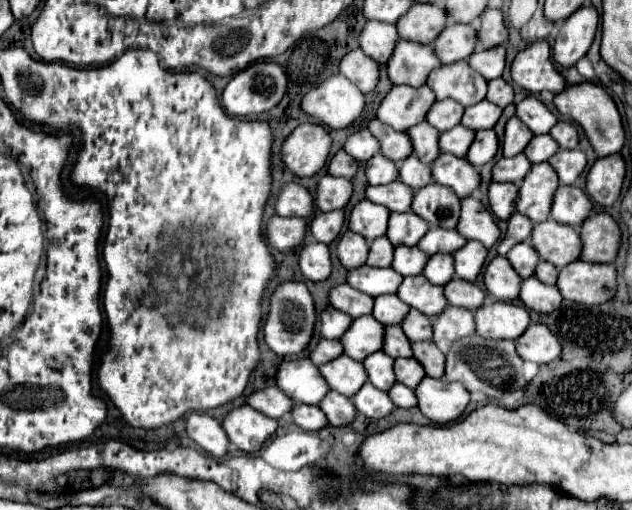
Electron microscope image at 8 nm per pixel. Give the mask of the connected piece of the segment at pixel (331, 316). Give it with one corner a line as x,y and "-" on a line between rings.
327,307
319,315
319,335
325,339
339,339
339,335
343,335
349,325
351,317
343,315
341,311
335,311
333,307

